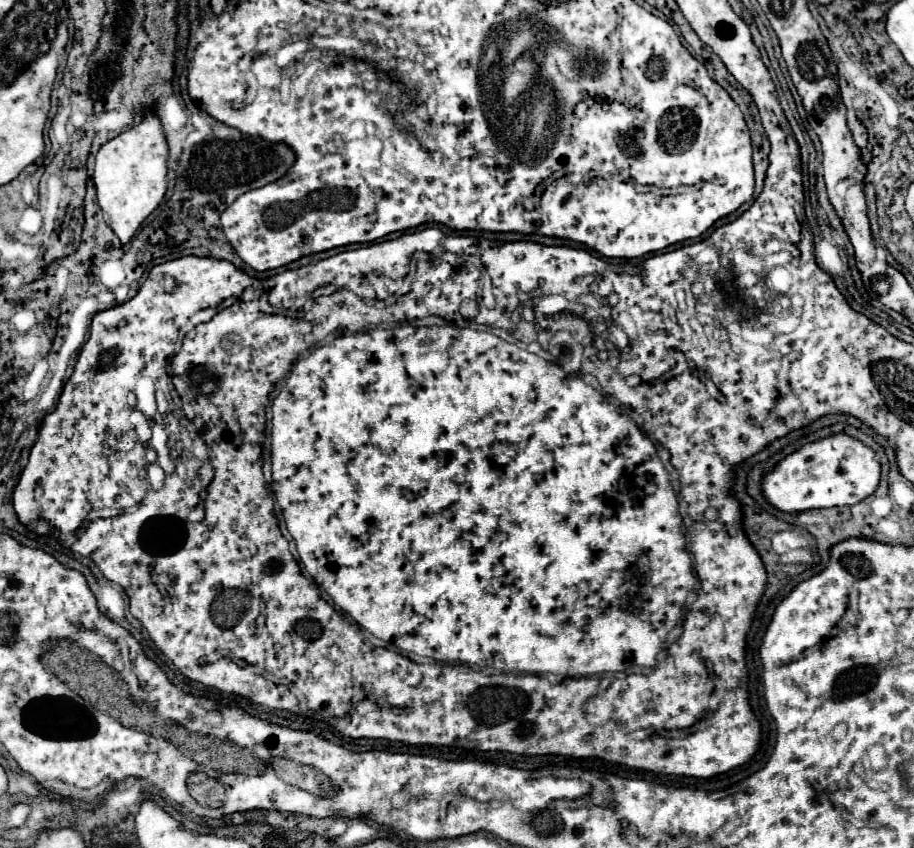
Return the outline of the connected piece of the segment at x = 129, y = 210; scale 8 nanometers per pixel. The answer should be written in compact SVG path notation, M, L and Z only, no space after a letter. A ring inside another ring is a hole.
M149 110L143 114L139 124L111 138L97 152L93 174L97 202L109 228L117 234L121 244L127 244L143 220L163 202L167 192L167 158L169 144L161 120Z

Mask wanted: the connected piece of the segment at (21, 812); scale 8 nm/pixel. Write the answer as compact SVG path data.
M17 804L15 808L9 810L9 820L7 820L7 828L17 828L25 822L25 818L29 816L29 806L27 804Z

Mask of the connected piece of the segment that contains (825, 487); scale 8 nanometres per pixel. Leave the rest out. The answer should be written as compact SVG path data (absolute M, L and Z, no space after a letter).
M837 434L805 444L801 450L779 462L773 472L765 474L763 494L775 508L783 512L857 504L875 492L879 474L881 466L871 448L855 438Z

